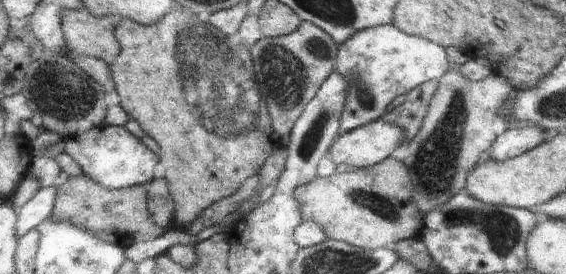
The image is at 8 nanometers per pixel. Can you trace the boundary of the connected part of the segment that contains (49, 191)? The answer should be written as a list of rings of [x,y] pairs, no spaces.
[[[55,186],[41,187],[34,197],[19,209],[17,223],[19,234],[28,233],[28,230],[34,229],[51,215],[55,201],[55,191]]]

